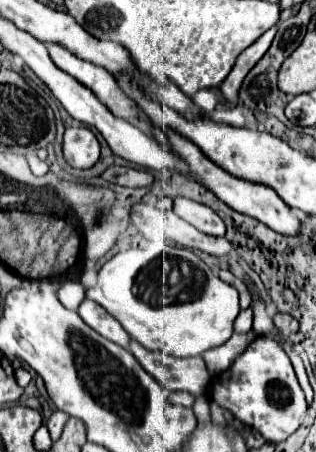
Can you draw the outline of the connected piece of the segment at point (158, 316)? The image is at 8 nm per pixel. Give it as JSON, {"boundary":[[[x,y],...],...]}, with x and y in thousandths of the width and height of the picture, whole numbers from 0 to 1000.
{"boundary":[[[532,538],[500,569],[462,551],[411,551],[386,564],[361,564],[310,600],[310,622],[297,635],[272,639],[272,662],[316,670],[361,706],[386,715],[418,750],[430,750],[462,772],[494,772],[544,790],[620,790],[658,772],[709,763],[734,746],[741,706],[759,692],[753,648],[734,631],[709,626],[671,595],[601,551],[557,538]]]}

